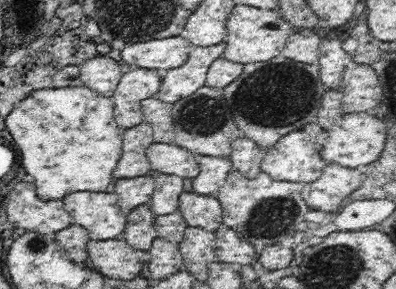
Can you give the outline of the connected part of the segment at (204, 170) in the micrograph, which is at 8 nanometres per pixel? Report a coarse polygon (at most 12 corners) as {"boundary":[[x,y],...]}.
{"boundary":[[201,156],[192,192],[215,195],[234,170],[230,158]]}

